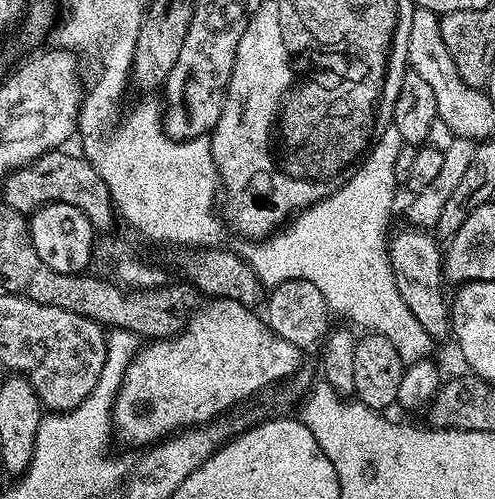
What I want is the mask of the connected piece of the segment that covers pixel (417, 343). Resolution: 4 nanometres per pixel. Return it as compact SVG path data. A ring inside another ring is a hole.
M378 145L380 151L373 151L376 154L374 159L371 159L369 155L365 155L362 162L366 165L366 173L364 173L364 183L356 183L353 175L348 176L348 182L341 185L340 190L336 191L330 197L326 197L321 203L314 203L310 207L304 208L299 212L287 225L280 228L279 231L268 236L267 239L261 239L248 245L248 248L242 251L248 264L254 269L254 273L260 278L261 284L265 288L271 289L277 287L282 281L287 279L301 279L302 281L310 281L310 285L314 285L314 289L318 289L318 293L322 293L322 297L326 297L326 305L329 312L335 313L336 311L340 315L349 315L352 319L380 319L380 327L378 327L379 334L385 335L391 343L399 345L401 348L407 349L412 347L413 356L416 357L428 357L433 353L432 346L434 346L434 340L430 333L426 331L418 323L414 314L407 308L406 302L402 299L400 293L396 291L395 275L392 272L391 257L389 255L389 235L388 222L392 219L392 202L396 202L398 199L398 191L388 191L388 147L386 145Z

